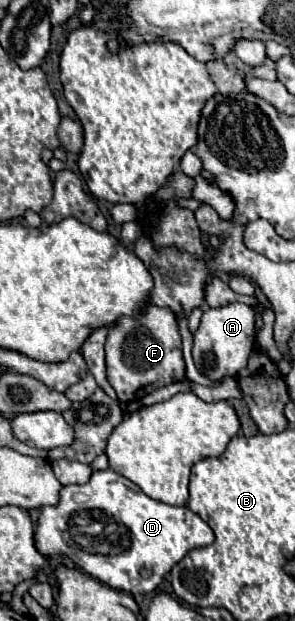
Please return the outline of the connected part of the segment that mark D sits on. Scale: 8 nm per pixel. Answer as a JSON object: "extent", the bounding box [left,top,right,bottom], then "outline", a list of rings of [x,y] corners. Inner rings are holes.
{"extent":[35,469,211,593],"outline":[[[107,469],[95,471],[85,485],[67,485],[59,493],[59,503],[43,507],[35,525],[35,547],[43,557],[69,557],[93,579],[123,591],[151,593],[163,577],[197,547],[211,545],[211,527],[189,507],[173,507],[149,499],[123,475]],[[101,521],[101,531],[93,535],[87,525]]]}

